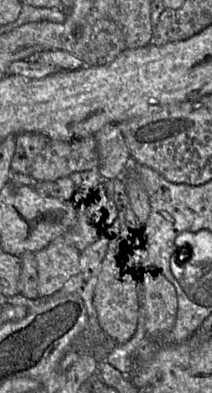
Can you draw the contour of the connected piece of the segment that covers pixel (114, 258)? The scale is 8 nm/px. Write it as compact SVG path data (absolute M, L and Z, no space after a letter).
M114 238L108 244L97 276L93 304L99 327L115 344L124 343L133 336L139 310L137 282L130 268L128 250L121 239Z

